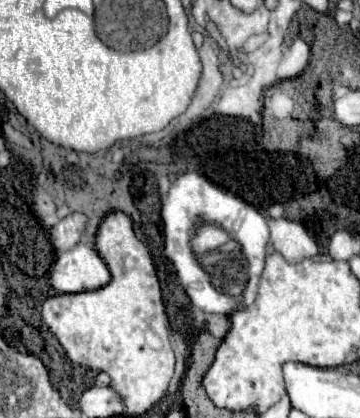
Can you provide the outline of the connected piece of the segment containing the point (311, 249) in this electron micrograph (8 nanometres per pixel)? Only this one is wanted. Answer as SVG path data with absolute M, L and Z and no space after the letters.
M285 217L269 219L269 231L275 251L279 251L291 263L319 255L317 243L301 223L289 221Z

